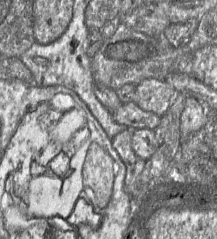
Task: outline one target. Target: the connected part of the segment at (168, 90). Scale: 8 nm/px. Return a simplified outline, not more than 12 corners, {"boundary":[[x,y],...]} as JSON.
{"boundary":[[164,80],[136,85],[133,102],[163,116],[177,92]]}

